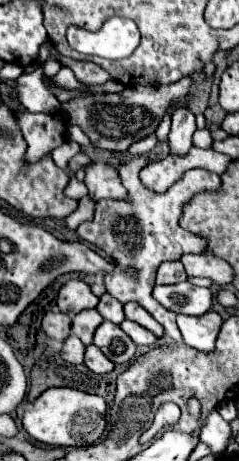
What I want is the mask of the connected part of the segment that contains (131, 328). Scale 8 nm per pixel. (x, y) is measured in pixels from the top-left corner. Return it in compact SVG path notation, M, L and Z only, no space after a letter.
M122 321L120 323L120 327L126 331L126 335L136 343L136 345L154 345L156 343L156 337L150 333L150 331L146 331L144 327L140 327L140 325L136 325L134 321Z

